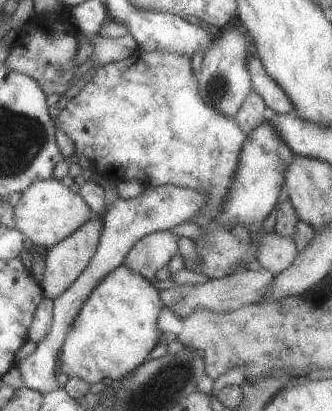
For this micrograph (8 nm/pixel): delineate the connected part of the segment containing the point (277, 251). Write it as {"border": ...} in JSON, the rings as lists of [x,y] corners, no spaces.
{"border":[[[273,231],[263,236],[255,258],[261,267],[276,275],[293,262],[297,252],[290,238],[279,236]]]}

